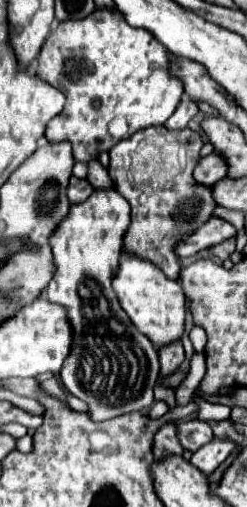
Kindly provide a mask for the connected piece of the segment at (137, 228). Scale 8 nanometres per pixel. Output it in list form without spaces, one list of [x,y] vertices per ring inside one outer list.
[[[154,125],[118,141],[110,149],[110,179],[132,207],[132,221],[124,235],[124,247],[162,267],[170,279],[178,279],[182,271],[180,259],[174,253],[176,245],[202,227],[218,207],[212,189],[194,181],[202,145],[200,133],[190,127],[170,131],[164,125]]]

